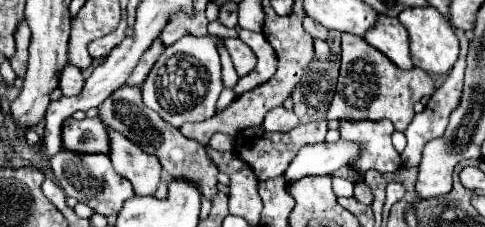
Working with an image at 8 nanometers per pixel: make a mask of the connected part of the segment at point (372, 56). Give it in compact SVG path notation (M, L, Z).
M342 34L342 66L338 76L338 88L328 108L328 120L392 120L394 128L404 132L414 118L414 104L436 90L434 80L414 68L412 72L400 72L394 64L376 48L360 40L358 36Z

